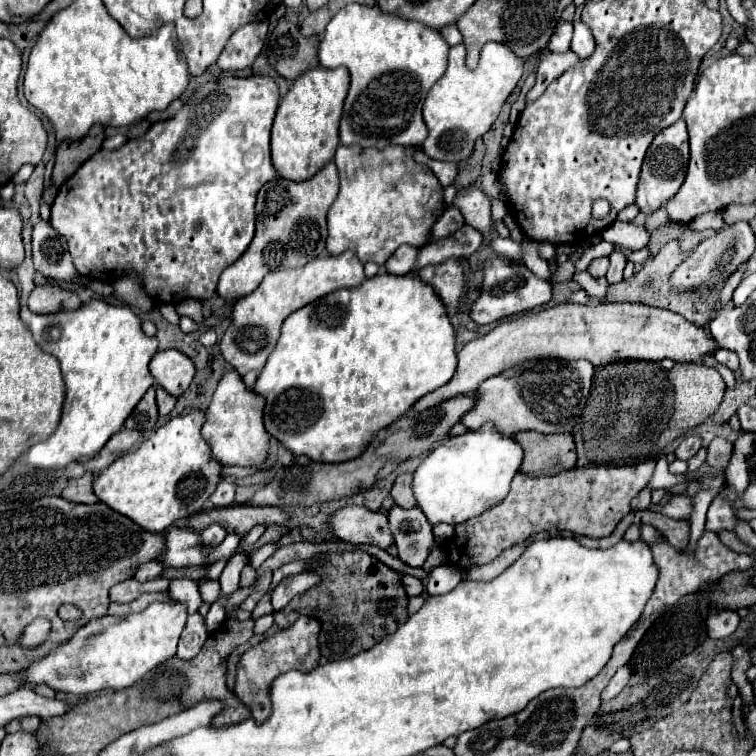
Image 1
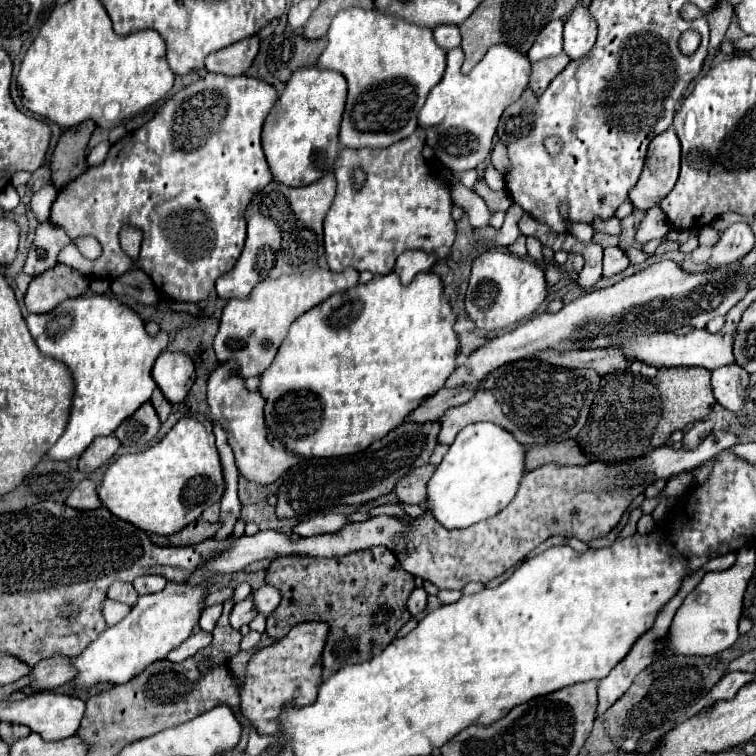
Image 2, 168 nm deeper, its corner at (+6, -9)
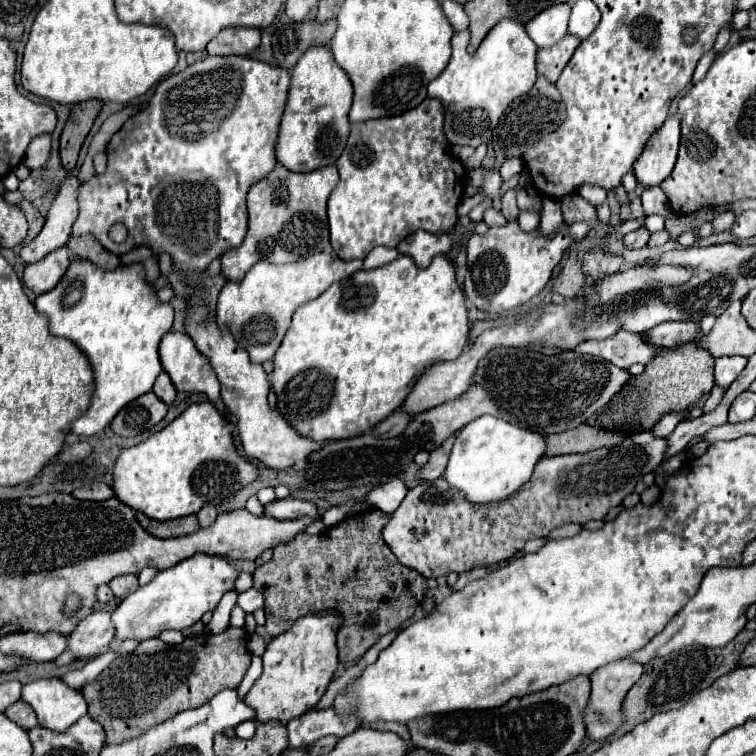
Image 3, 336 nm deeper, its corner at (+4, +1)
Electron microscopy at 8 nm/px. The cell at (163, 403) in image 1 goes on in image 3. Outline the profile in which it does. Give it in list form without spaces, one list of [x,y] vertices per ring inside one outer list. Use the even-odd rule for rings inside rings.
[[[161,372],[159,374],[159,378],[155,380],[155,386],[153,386],[153,392],[163,400],[163,402],[167,402],[167,404],[171,404],[173,400],[175,400],[175,386],[173,386],[173,382],[171,382],[171,378],[169,378],[169,374],[167,372]]]

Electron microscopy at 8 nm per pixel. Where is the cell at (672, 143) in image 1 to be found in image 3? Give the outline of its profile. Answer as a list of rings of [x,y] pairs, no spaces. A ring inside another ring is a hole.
[[[679,114],[667,118],[667,122],[647,140],[639,160],[635,160],[633,172],[637,180],[647,188],[661,184],[673,170],[679,148]]]

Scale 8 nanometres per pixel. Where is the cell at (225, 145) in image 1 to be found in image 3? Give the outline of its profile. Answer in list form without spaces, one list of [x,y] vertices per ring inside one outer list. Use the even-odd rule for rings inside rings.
[[[205,56],[193,64],[189,64],[185,70],[167,76],[155,90],[153,98],[149,100],[149,106],[145,110],[141,110],[139,114],[131,116],[119,132],[113,134],[109,146],[107,146],[107,172],[101,176],[93,176],[89,182],[79,186],[79,216],[73,224],[73,234],[83,236],[83,234],[93,234],[109,252],[123,256],[125,252],[129,252],[135,246],[149,246],[155,252],[163,250],[171,256],[173,262],[177,262],[183,270],[205,270],[211,260],[223,256],[223,252],[227,252],[229,248],[235,248],[243,242],[245,232],[247,232],[247,206],[245,206],[245,196],[249,192],[249,188],[259,182],[261,178],[265,178],[277,164],[275,158],[275,142],[277,142],[277,134],[279,134],[279,124],[281,124],[281,116],[287,104],[287,92],[289,92],[289,72],[285,68],[279,66],[271,66],[267,62],[249,58],[249,56]],[[115,222],[123,222],[129,230],[129,236],[125,242],[115,244],[109,238],[109,228]]]

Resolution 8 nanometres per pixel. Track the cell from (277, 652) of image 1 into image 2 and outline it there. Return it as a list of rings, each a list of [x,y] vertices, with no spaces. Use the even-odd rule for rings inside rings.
[[[303,622],[297,624],[289,630],[289,634],[281,640],[277,640],[275,644],[261,648],[253,654],[253,658],[247,664],[247,674],[241,686],[241,714],[253,724],[253,728],[259,734],[273,734],[277,732],[277,712],[281,710],[281,704],[297,704],[297,706],[305,706],[311,704],[317,698],[317,688],[321,684],[321,652],[323,652],[323,644],[325,644],[325,636],[327,636],[329,626],[321,624],[321,622]]]

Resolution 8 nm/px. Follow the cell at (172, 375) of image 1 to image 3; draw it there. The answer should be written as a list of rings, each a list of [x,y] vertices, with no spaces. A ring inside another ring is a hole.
[[[169,332],[163,336],[161,364],[171,376],[179,392],[199,392],[215,402],[220,396],[220,383],[207,358],[195,348],[193,340],[181,332]]]

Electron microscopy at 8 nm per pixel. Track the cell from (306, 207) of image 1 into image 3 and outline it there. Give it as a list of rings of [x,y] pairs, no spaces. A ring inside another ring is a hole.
[[[277,164],[269,176],[255,182],[249,188],[249,194],[247,194],[247,208],[249,208],[247,236],[241,242],[241,246],[227,250],[221,256],[221,272],[225,274],[225,278],[241,280],[259,260],[283,264],[283,262],[295,262],[295,260],[307,258],[307,256],[317,254],[317,252],[331,252],[329,222],[327,222],[325,206],[327,206],[327,198],[329,198],[331,190],[337,186],[337,182],[339,182],[339,174],[337,174],[335,166],[325,166],[325,168],[319,168],[319,170],[313,170],[313,172],[297,174],[297,172],[287,170],[281,164]]]

